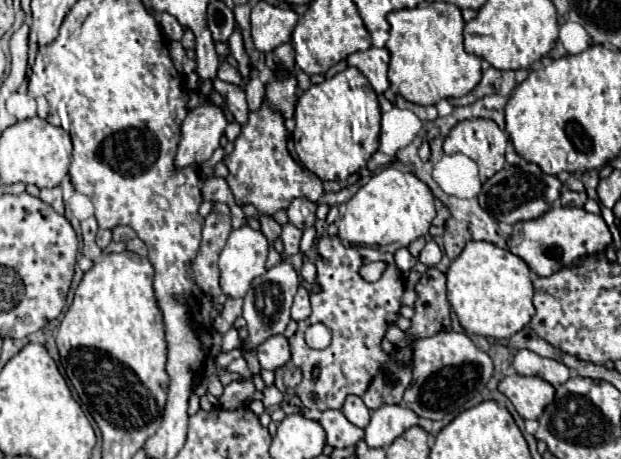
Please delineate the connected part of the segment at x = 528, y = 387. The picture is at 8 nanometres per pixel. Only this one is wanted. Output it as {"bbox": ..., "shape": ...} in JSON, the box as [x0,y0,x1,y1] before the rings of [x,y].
{"bbox":[498,374,554,420],"shape":[[[518,374],[502,378],[498,390],[514,404],[516,412],[526,420],[538,420],[554,396],[554,386],[546,380],[526,378]]]}

